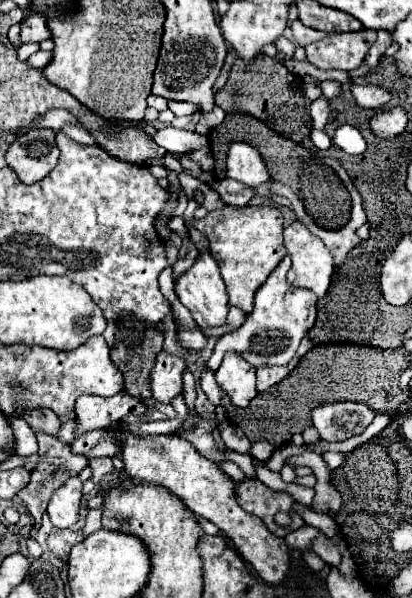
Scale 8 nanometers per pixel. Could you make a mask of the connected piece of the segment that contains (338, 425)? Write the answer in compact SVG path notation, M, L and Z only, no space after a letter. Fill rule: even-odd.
M340 401L316 407L312 415L312 425L324 441L346 441L348 437L360 435L376 417L372 409L364 403Z

